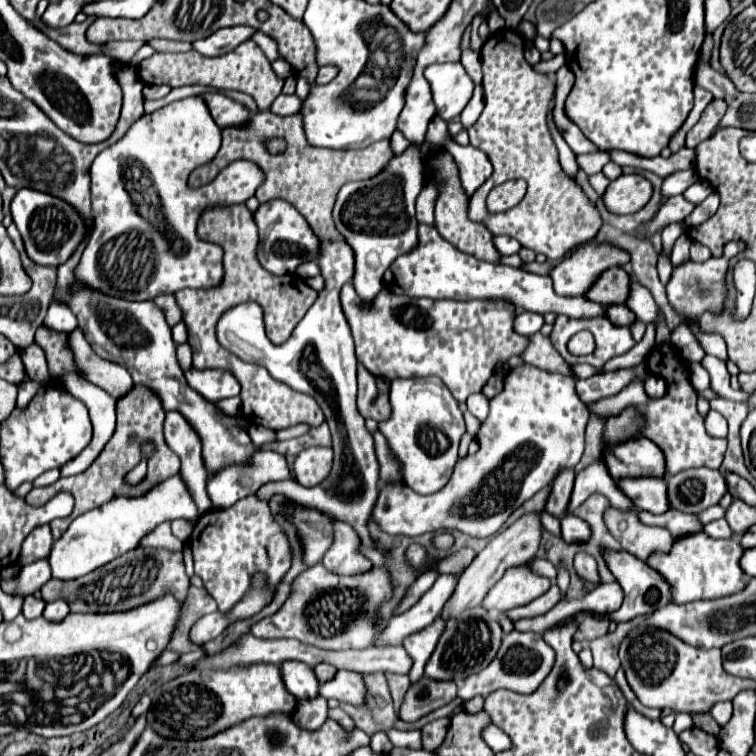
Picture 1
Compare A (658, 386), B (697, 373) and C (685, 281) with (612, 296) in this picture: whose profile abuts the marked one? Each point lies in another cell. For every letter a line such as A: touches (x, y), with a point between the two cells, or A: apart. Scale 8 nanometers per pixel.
A: apart
B: apart
C: apart

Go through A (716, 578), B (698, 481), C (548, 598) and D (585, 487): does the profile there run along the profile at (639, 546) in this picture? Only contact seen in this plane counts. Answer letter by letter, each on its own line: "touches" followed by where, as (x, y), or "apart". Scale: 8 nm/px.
A: touches (661, 552)
B: apart
C: apart
D: touches (622, 510)

